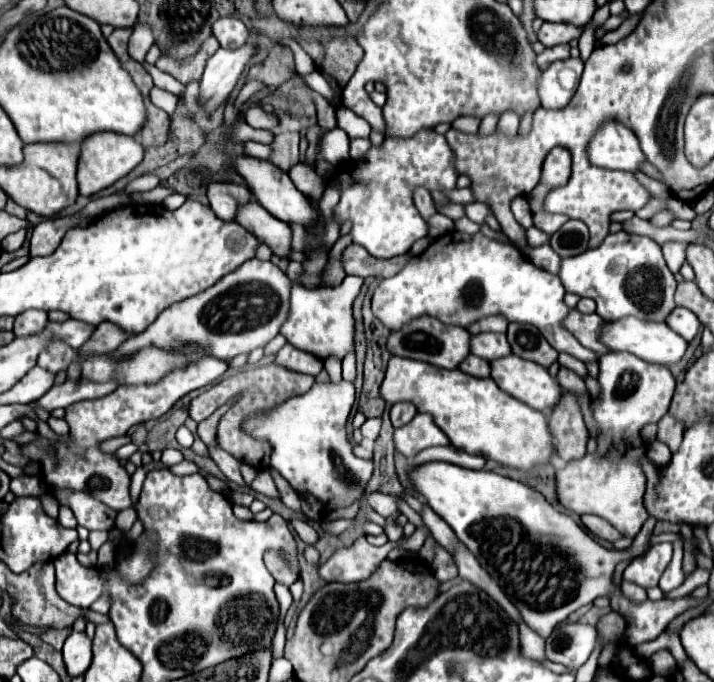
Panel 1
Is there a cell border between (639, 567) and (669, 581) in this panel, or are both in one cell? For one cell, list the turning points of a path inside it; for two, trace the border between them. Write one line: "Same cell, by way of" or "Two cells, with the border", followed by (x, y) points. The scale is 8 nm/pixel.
Two cells, with the border (658, 586), (662, 574), (667, 570), (667, 567), (670, 565), (670, 562), (672, 561), (673, 544)

